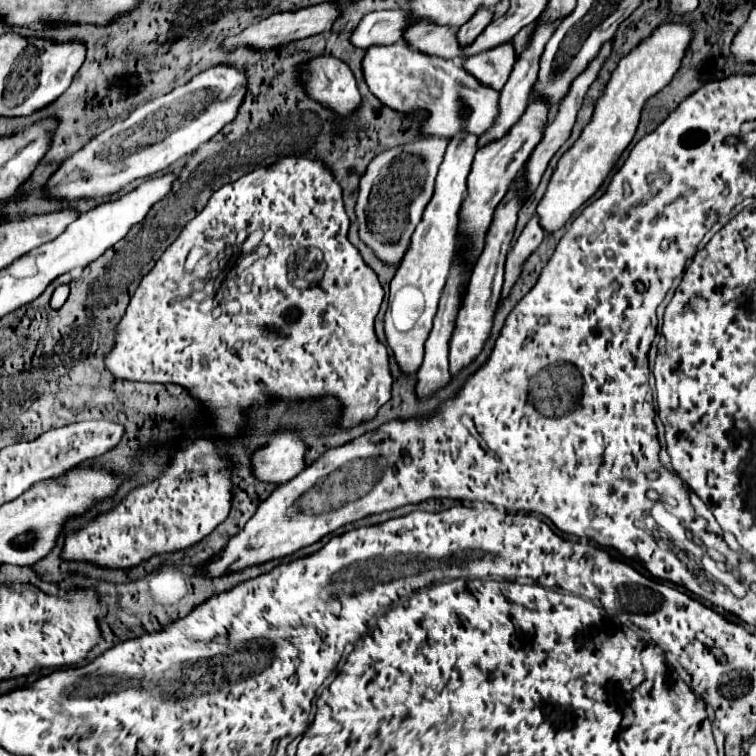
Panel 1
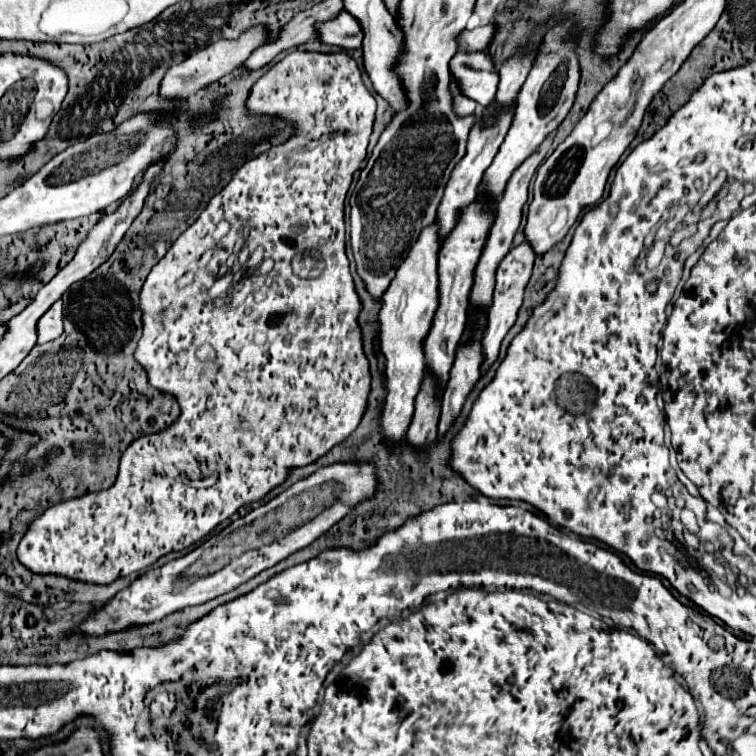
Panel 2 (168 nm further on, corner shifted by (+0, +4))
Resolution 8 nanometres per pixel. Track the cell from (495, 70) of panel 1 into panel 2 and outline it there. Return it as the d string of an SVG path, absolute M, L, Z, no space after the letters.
M484 51L456 53L450 61L450 71L462 87L462 95L474 99L482 109L492 103L498 89L498 71Z

